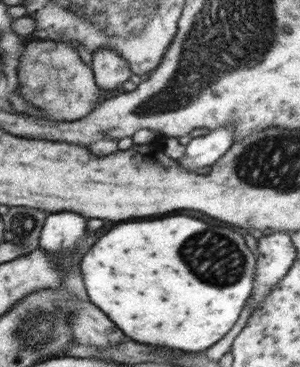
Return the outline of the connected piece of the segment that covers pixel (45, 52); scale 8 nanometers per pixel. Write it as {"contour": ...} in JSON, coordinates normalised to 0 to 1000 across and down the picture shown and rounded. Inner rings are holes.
{"contour":[[[103,109],[90,114],[67,163],[63,256],[140,297],[160,327],[270,327],[330,283],[333,237],[317,223],[310,191],[270,163],[237,123],[173,109]]]}

